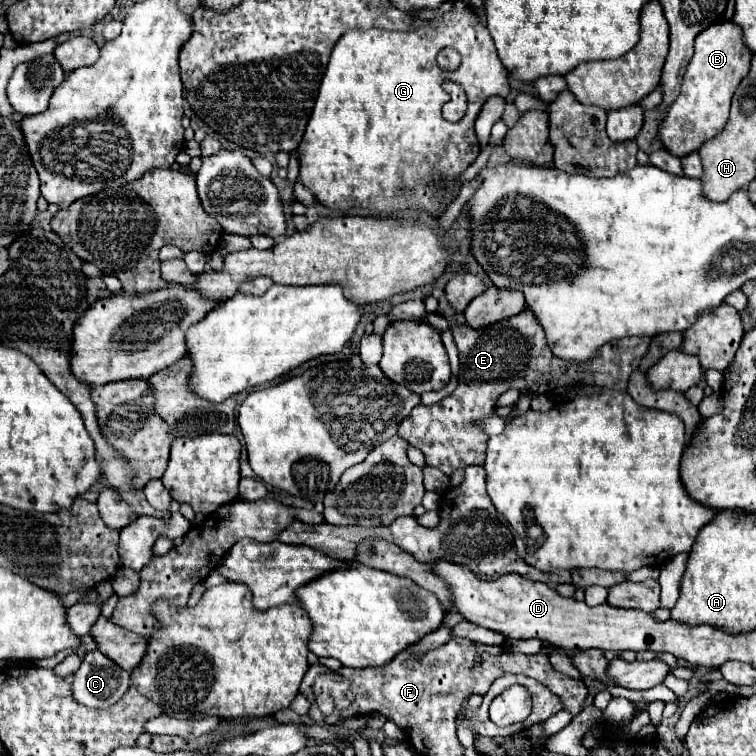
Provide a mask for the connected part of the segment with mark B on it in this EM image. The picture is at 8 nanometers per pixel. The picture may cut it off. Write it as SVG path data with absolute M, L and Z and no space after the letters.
M722 22L722 24L708 26L704 32L700 32L696 36L696 40L694 40L694 56L692 56L692 60L690 60L690 64L686 68L686 74L684 74L684 80L682 80L682 90L680 90L678 98L674 100L674 104L668 108L668 114L666 114L666 118L662 120L662 124L658 128L660 140L662 140L666 150L670 150L674 156L682 158L682 156L686 156L690 152L696 152L702 146L702 142L714 138L722 130L722 126L728 120L730 100L732 100L740 80L748 74L750 60L752 60L752 54L742 42L742 30L734 22Z

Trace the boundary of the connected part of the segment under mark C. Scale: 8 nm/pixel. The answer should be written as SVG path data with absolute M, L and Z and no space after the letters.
M100 650L88 652L72 678L72 696L90 708L116 704L130 688L130 672L116 666Z

